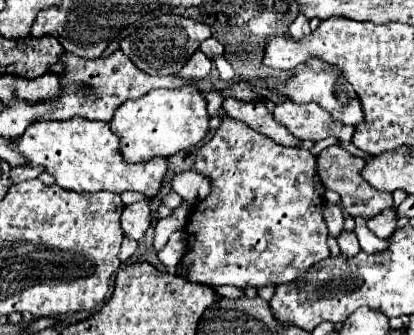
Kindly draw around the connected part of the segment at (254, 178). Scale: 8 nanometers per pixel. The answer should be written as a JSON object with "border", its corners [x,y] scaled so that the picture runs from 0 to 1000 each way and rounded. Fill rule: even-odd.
{"border":[[[541,337],[517,409],[478,445],[469,504],[507,534],[512,564],[498,594],[464,618],[454,648],[454,743],[430,785],[440,833],[502,857],[671,857],[725,833],[749,809],[749,797],[758,797],[758,785],[797,767],[792,684],[778,642],[783,594],[763,564],[763,469],[744,445],[681,439]]]}

